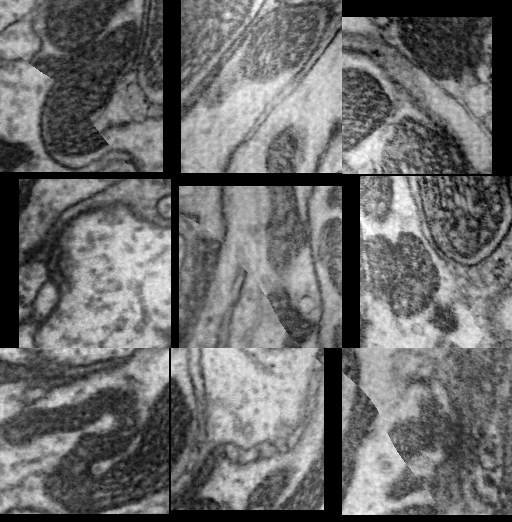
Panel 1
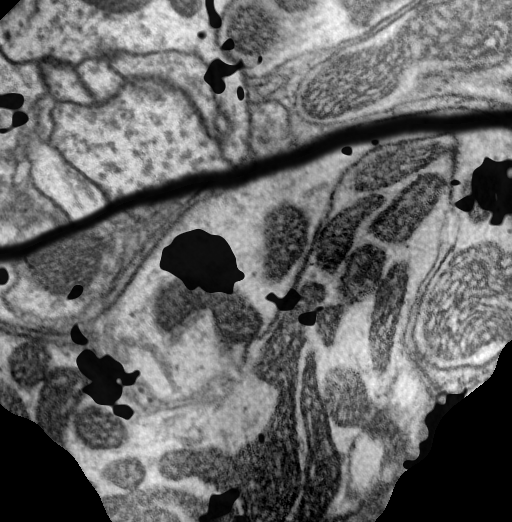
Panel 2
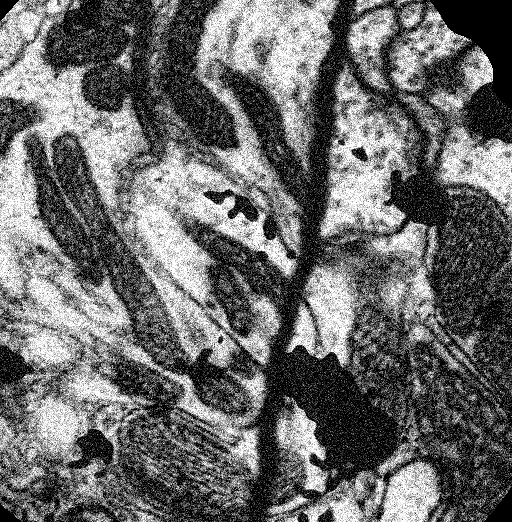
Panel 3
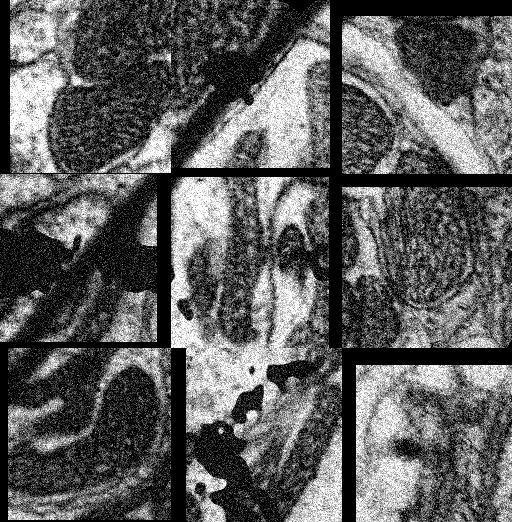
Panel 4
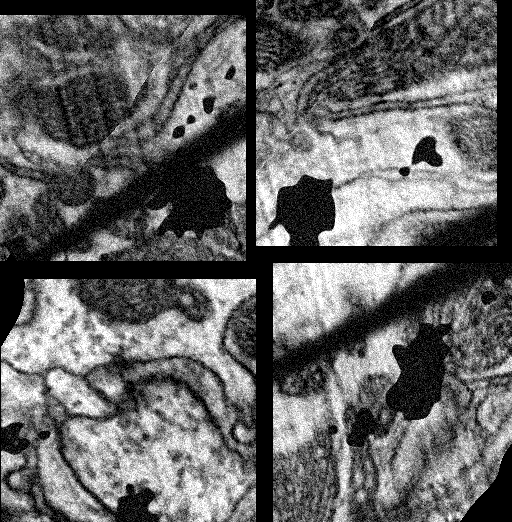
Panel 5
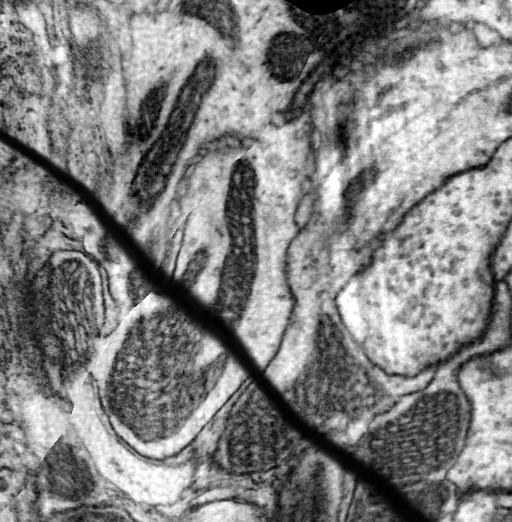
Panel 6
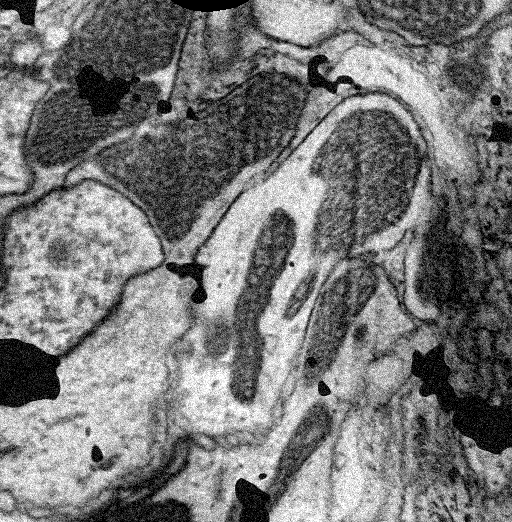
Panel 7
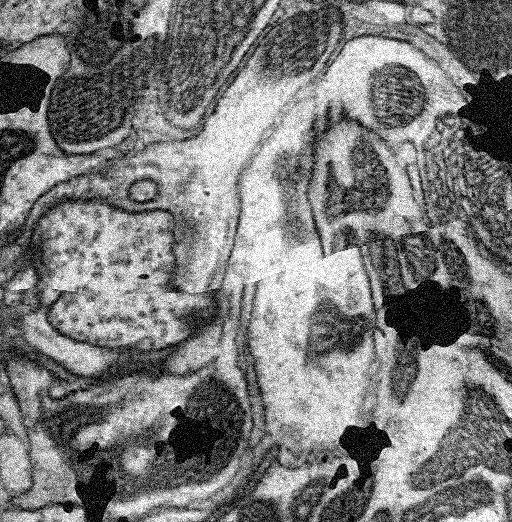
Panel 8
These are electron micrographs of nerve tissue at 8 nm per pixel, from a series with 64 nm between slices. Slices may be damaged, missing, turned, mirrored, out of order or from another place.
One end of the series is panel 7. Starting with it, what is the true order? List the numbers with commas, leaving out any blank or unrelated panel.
7, 6, 3, 4, 1, 8, 5, 2

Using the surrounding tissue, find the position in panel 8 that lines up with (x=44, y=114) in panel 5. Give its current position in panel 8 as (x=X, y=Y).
(x=186, y=469)

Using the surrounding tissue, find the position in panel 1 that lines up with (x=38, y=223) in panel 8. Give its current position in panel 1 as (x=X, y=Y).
(x=62, y=241)

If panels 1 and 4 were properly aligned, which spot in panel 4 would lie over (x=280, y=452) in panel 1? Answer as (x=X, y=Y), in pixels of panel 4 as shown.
(x=258, y=456)

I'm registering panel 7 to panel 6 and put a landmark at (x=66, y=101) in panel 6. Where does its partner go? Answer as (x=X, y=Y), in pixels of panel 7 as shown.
(x=402, y=498)

